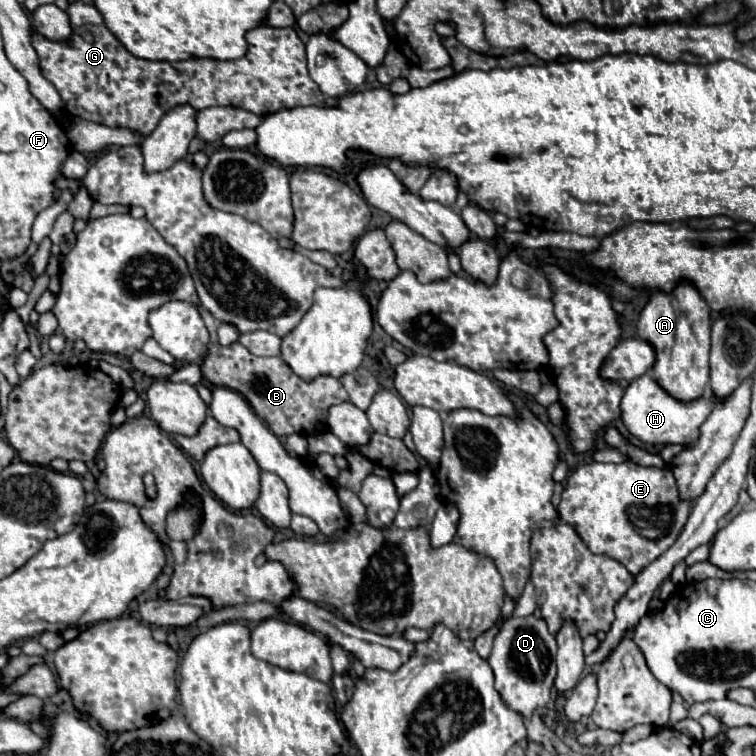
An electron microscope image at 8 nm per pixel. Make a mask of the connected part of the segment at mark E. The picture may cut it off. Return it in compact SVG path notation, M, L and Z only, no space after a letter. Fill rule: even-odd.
M631 460L623 464L591 462L569 476L561 494L559 518L577 530L591 552L621 562L629 574L637 576L677 540L691 508L693 500L679 496L669 466L641 466Z

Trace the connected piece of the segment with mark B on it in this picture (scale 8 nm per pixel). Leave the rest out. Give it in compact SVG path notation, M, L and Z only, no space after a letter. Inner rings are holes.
M197 304L201 318L211 334L211 344L209 344L209 354L205 356L201 370L203 376L213 384L213 386L227 386L247 398L255 414L273 430L275 436L291 436L295 432L321 432L327 430L327 410L333 404L345 402L347 392L343 390L343 384L333 378L333 376L317 376L311 382L305 382L299 378L283 358L273 356L273 358L261 358L253 356L245 346L239 342L223 348L217 342L217 320L201 306Z

